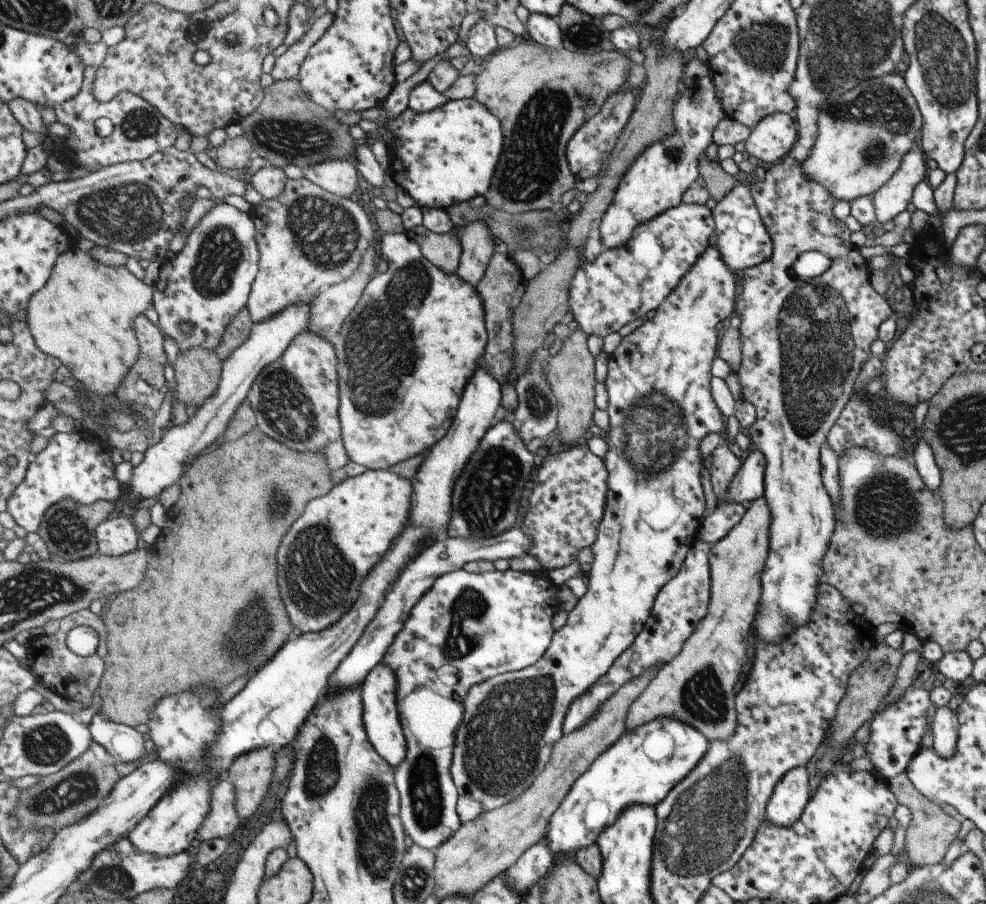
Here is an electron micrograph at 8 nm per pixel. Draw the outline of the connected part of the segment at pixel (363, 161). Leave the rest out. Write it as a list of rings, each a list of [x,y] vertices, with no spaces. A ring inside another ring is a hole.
[[[367,144],[357,146],[355,166],[363,177],[365,187],[397,186],[389,170],[383,170]]]

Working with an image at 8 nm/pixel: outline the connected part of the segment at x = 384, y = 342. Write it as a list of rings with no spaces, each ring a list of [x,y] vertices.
[[[405,233],[380,234],[379,258],[387,264],[388,269],[381,274],[375,274],[362,294],[357,308],[348,316],[340,333],[337,335],[334,345],[339,359],[339,384],[340,384],[340,420],[342,421],[342,437],[350,460],[362,464],[369,470],[389,469],[397,463],[413,458],[413,456],[428,452],[441,439],[445,439],[450,428],[454,426],[458,408],[462,403],[463,395],[474,378],[481,365],[481,358],[485,354],[485,346],[488,345],[490,334],[486,327],[486,304],[479,289],[470,282],[463,280],[456,273],[446,273],[435,266],[422,251],[422,246]]]

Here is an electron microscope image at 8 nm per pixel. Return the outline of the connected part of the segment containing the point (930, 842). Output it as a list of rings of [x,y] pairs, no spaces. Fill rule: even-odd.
[[[905,773],[896,774],[894,777],[885,780],[885,782],[893,796],[897,799],[897,802],[905,804],[912,814],[910,823],[905,829],[903,842],[903,849],[908,854],[907,865],[909,868],[939,863],[945,852],[947,852],[949,844],[956,838],[960,822],[948,816],[939,806],[929,802],[923,795],[920,795],[913,788]]]

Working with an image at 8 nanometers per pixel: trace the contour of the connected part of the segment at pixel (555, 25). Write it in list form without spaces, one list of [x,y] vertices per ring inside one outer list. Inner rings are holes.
[[[531,13],[526,29],[533,42],[550,49],[561,49],[564,46],[562,41],[563,30],[558,18],[543,13]]]

